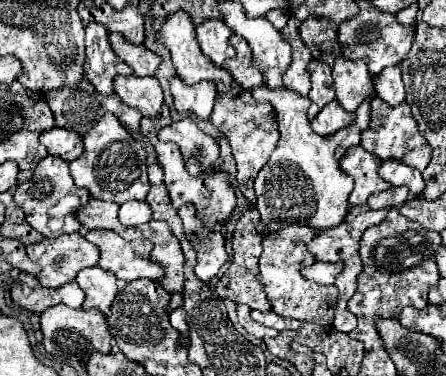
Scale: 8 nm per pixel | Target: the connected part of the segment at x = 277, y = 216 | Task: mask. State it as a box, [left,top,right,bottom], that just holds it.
[251,87,372,231]

